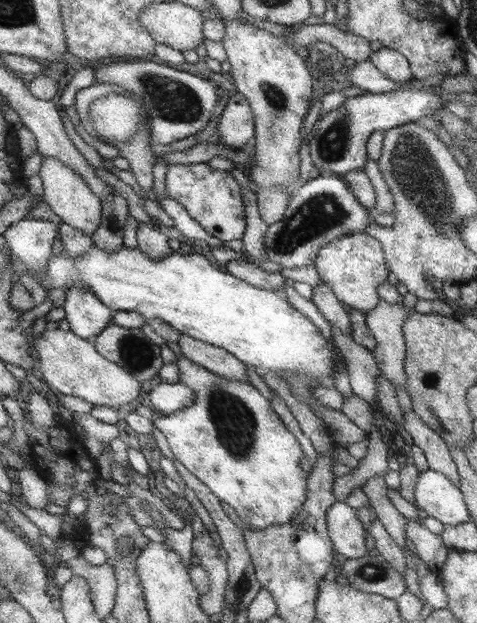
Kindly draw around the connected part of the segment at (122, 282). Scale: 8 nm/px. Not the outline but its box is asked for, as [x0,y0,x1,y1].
[38,246,347,385]

